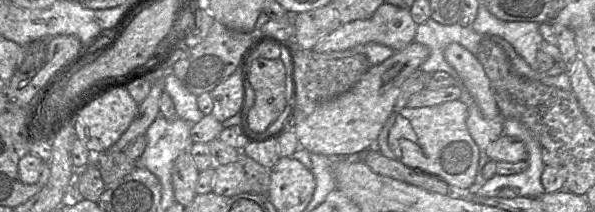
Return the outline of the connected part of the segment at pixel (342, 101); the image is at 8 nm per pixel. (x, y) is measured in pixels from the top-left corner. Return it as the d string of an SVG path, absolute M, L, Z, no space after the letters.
M413 41L380 64L370 68L347 92L319 104L307 118L292 128L300 146L312 153L345 156L363 153L376 143L386 120L395 109L403 82L421 67L430 49Z

